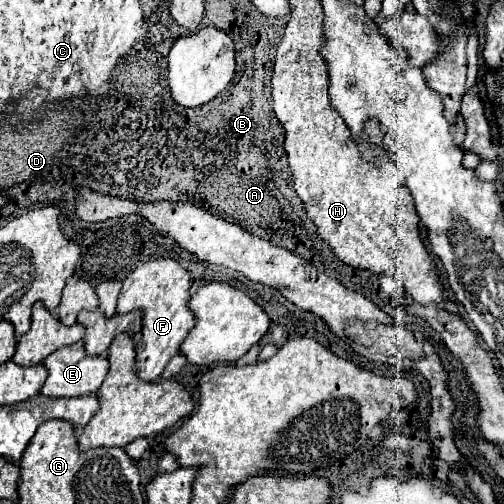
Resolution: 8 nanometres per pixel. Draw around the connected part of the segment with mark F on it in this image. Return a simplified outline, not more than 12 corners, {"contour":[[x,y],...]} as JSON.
{"contour":[[158,258],[130,272],[116,314],[142,310],[136,374],[156,382],[192,330],[192,276]]}

